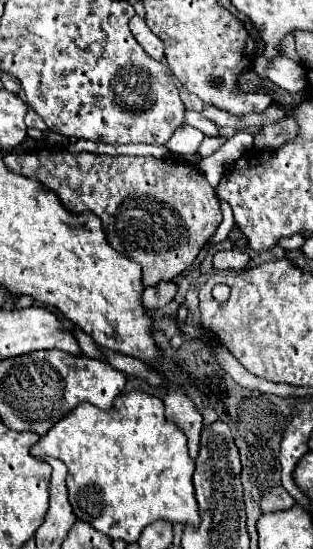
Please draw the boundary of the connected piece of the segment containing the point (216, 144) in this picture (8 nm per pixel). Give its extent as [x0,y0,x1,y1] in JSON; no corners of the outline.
[199,136,227,158]

